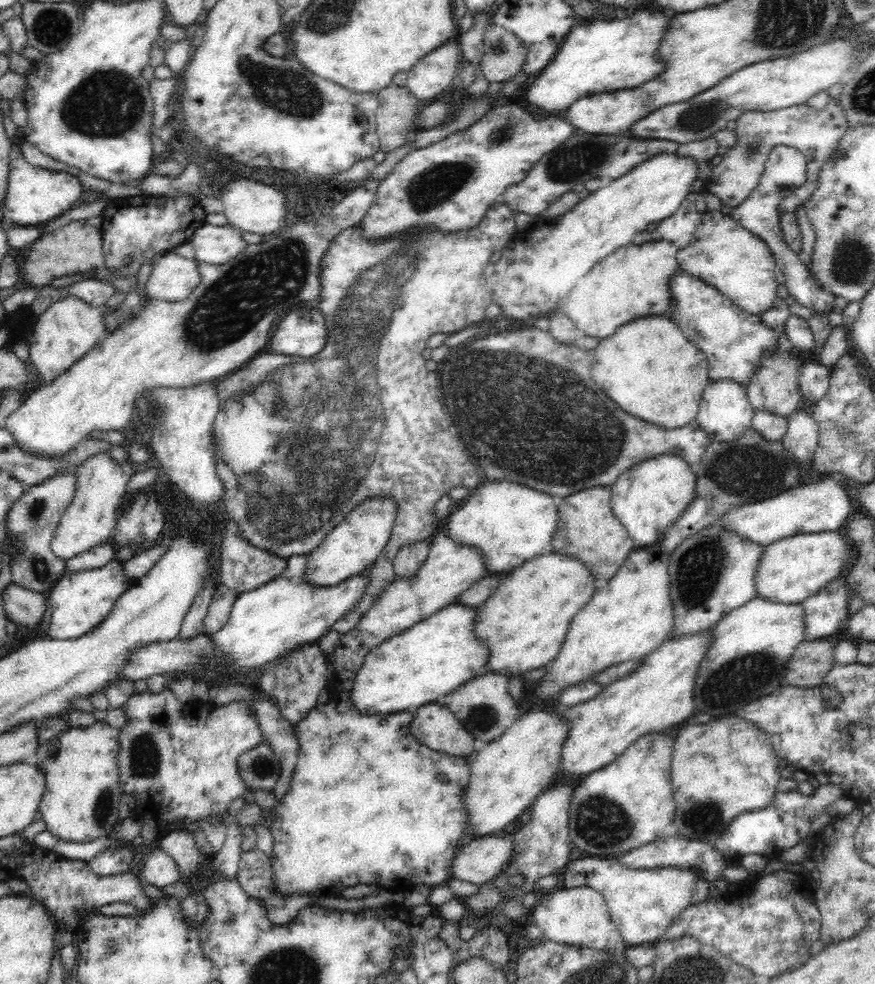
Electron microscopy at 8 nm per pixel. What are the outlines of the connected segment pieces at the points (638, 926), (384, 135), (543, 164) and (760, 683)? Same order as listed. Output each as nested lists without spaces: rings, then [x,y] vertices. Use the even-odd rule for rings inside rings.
[[[580,858],[570,862],[562,872],[562,884],[566,888],[590,887],[604,898],[616,928],[620,931],[622,944],[650,944],[662,939],[672,921],[688,906],[702,902],[710,896],[710,881],[694,871],[680,867],[662,867],[646,870],[628,868],[614,858]]]
[[[393,83],[377,92],[377,100],[379,103],[376,114],[377,136],[381,150],[389,153],[406,143],[408,132],[416,129],[415,117],[421,109],[421,102],[410,93],[408,88],[394,86]]]
[[[628,132],[616,136],[576,134],[558,148],[546,152],[520,182],[512,183],[506,188],[499,200],[515,213],[526,212],[535,220],[540,219],[544,217],[550,204],[558,200],[566,190],[572,190],[572,184],[600,178],[607,185],[612,179],[631,171],[643,160],[662,153],[676,153],[679,146],[670,140],[638,140],[628,136]]]
[[[758,596],[730,611],[710,628],[712,644],[696,670],[693,692],[696,712],[702,710],[712,716],[734,714],[744,704],[779,690],[785,685],[784,664],[792,658],[794,648],[806,641],[804,622],[801,604],[777,604]]]

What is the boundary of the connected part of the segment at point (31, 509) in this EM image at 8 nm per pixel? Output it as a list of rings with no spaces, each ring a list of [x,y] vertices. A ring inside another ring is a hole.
[[[76,467],[43,480],[22,493],[9,508],[5,520],[5,533],[12,540],[12,562],[10,572],[12,582],[33,591],[48,594],[56,582],[64,575],[66,561],[52,553],[51,541],[62,513],[70,506],[76,490]]]

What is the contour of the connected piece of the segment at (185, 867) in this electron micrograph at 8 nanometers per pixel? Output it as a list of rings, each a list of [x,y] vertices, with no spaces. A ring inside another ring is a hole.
[[[174,830],[169,832],[158,844],[158,846],[176,861],[182,880],[186,883],[192,874],[199,868],[199,863],[204,856],[198,852],[198,846],[194,836],[186,830]]]

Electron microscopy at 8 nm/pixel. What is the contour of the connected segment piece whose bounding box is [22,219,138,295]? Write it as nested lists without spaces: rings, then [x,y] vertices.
[[[72,220],[62,228],[44,233],[32,242],[27,257],[22,263],[22,278],[26,285],[44,288],[50,286],[52,280],[58,277],[72,275],[77,272],[92,271],[92,279],[108,279],[114,289],[119,292],[134,290],[138,276],[116,278],[111,275],[105,265],[103,255],[103,236],[101,231],[94,228],[88,220]]]

